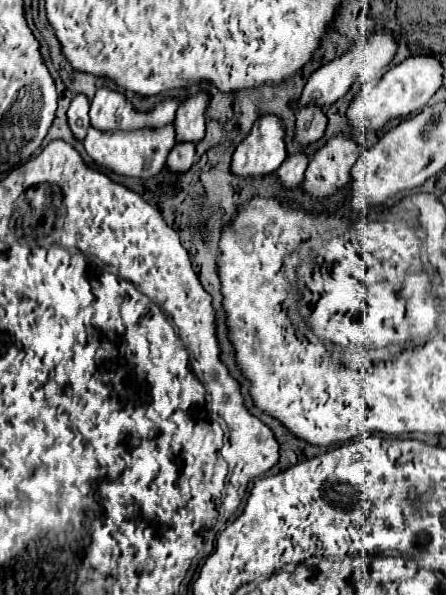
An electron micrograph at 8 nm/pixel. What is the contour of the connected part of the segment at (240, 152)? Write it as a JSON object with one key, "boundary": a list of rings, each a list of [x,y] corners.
{"boundary":[[[273,113],[261,115],[253,123],[251,133],[235,149],[231,171],[245,177],[273,173],[287,157],[283,137],[283,121]]]}

